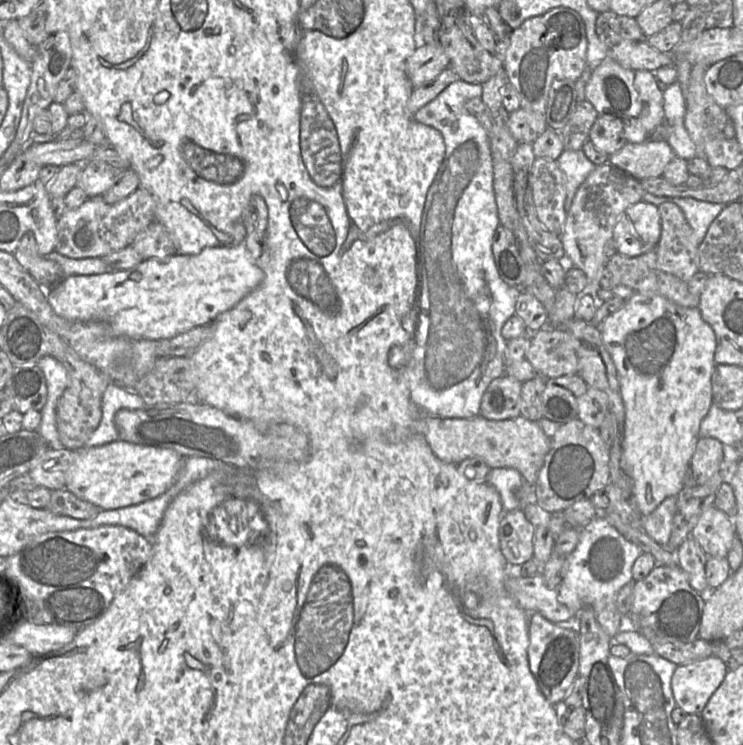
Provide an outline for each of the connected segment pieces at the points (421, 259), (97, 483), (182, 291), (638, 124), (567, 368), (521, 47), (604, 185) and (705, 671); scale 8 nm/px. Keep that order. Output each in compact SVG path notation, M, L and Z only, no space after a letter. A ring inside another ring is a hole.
M457 79L413 115L417 122L441 133L445 155L423 204L418 242L419 313L409 390L416 408L426 415L443 418L473 418L480 415L480 405L487 387L494 379L505 375L508 341L502 336L502 328L516 314L516 302L521 293L501 279L492 252L494 234L500 221L494 194L490 141L484 127L465 108L468 100L482 98L482 93L481 84Z
M120 439L101 446L83 446L76 450L74 461L66 473L65 489L101 510L136 505L163 494L178 476L184 458L187 457L182 457L172 449L138 445Z
M253 195L241 219L246 228L246 237L237 246L209 247L195 255L174 254L164 258L150 258L128 270L64 277L46 290L48 302L53 311L66 320L102 321L116 334L130 339L169 339L197 326L212 323L220 314L234 307L258 287L264 278L264 272L256 262L262 252L268 224L268 208L264 199Z
M609 56L593 71L585 96L599 115L611 114L622 120L626 139L631 143L650 139L651 133L665 120L664 96L656 84L654 73L624 68Z
M547 326L530 334L530 339L525 358L540 376L555 379L577 375L578 357L570 333Z
M556 7L527 19L512 31L504 54L504 69L519 94L521 108L546 114L551 86L556 80L576 81L586 67L588 41L582 17L567 7Z
M609 162L596 165L577 189L567 212L561 236L564 251L573 266L585 273L588 280L585 293L590 293L595 298L597 290L600 289L602 272L608 262L604 252L605 244L613 237L614 227L622 212L643 199L645 191L640 181Z
M716 656L678 665L671 679L676 706L686 714L701 715L727 671L725 663Z

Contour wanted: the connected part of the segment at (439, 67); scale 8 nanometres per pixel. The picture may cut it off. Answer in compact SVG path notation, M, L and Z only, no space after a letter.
M419 44L405 63L405 72L413 88L433 81L447 67L449 57L441 45Z

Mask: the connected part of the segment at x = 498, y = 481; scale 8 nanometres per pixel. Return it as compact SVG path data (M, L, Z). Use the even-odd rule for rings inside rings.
M494 468L487 477L499 493L504 512L520 509L517 491L524 484L521 473L513 468Z

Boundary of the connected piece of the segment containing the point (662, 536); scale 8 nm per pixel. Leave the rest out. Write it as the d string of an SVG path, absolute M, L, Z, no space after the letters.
M677 497L665 498L649 515L642 516L642 528L660 546L666 546L672 530L672 522L677 511Z

